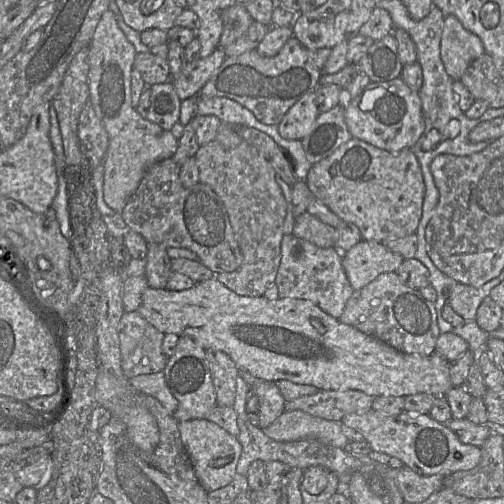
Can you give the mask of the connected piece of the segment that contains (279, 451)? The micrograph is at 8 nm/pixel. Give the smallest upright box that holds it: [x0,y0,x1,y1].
[233,376,363,496]

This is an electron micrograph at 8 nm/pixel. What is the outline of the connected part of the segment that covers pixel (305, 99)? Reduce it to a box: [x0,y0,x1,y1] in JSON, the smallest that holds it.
[278,92,319,140]

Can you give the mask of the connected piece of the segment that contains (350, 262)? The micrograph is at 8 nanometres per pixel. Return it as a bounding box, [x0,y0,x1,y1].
[342,240,404,291]

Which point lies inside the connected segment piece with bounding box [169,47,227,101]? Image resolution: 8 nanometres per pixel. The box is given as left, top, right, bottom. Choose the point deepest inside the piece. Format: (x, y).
(194, 75)

